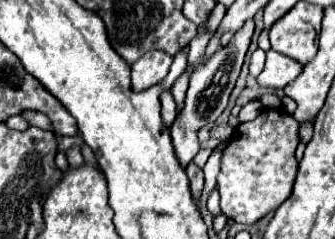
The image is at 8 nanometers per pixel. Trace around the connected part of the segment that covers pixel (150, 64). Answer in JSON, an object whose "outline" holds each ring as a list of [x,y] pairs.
{"outline":[[[146,52],[134,66],[132,66],[132,90],[142,92],[158,82],[168,74],[172,58],[166,52]]]}

